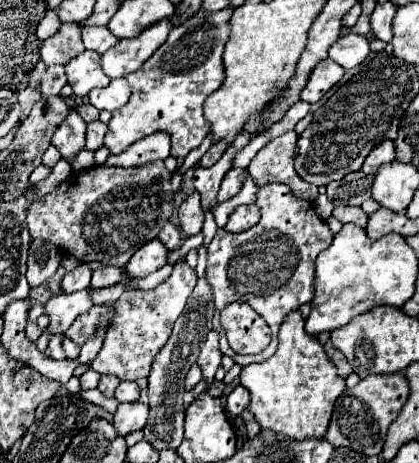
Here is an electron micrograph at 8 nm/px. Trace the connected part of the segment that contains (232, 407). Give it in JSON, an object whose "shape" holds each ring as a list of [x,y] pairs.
{"shape":[[[243,386],[233,388],[233,392],[227,396],[227,412],[233,416],[241,414],[241,410],[245,410],[247,404],[249,404],[249,392]]]}

